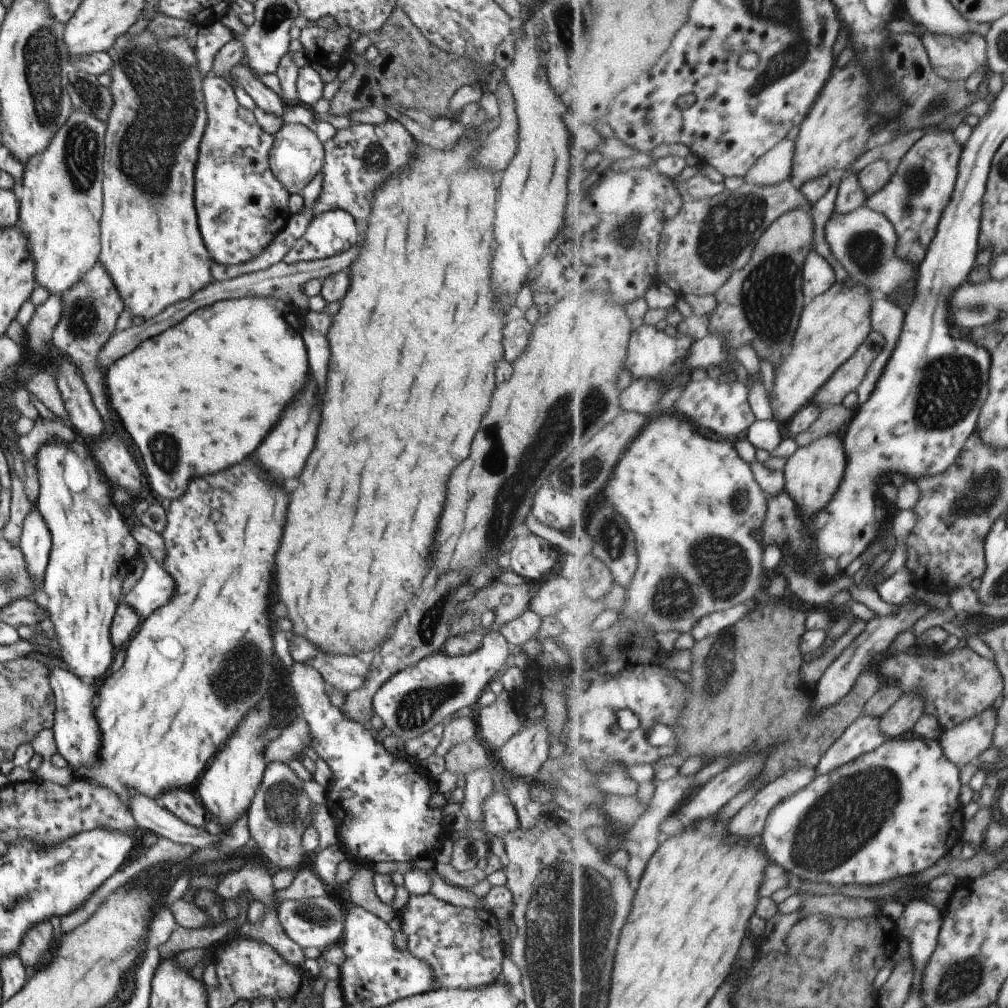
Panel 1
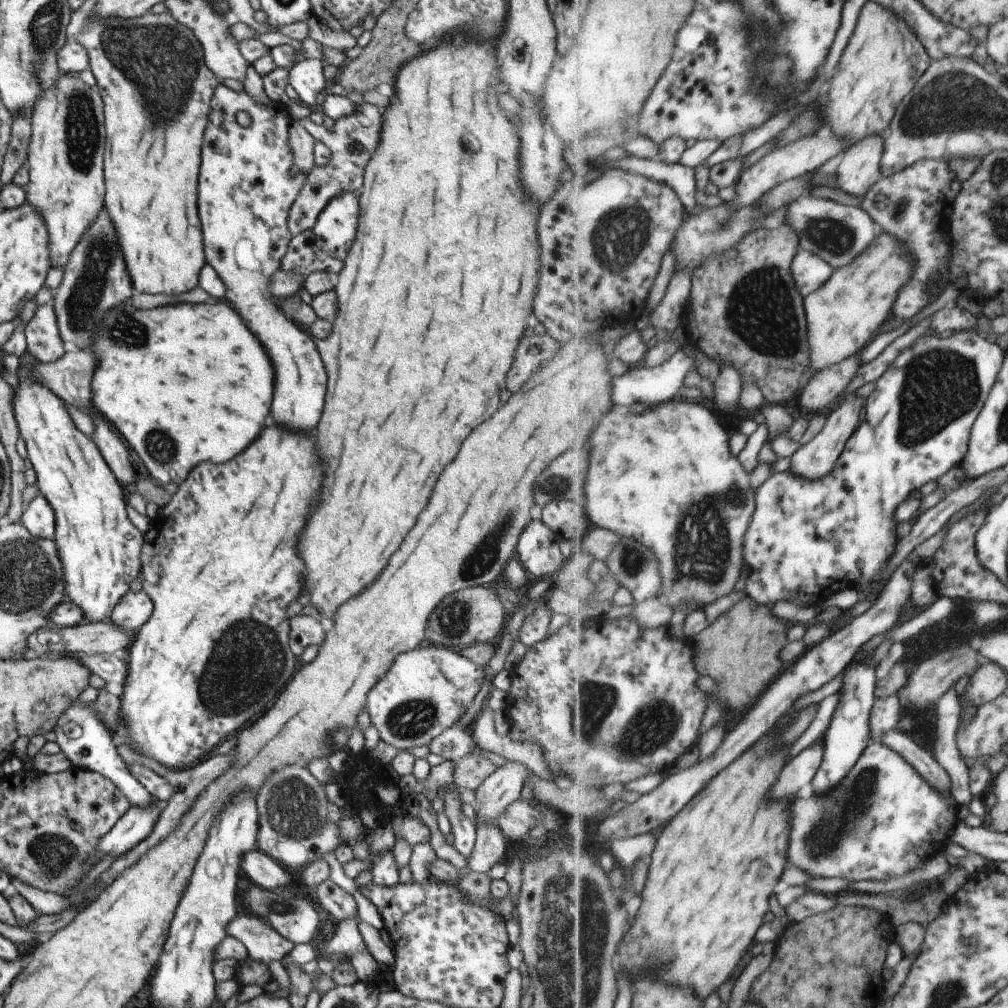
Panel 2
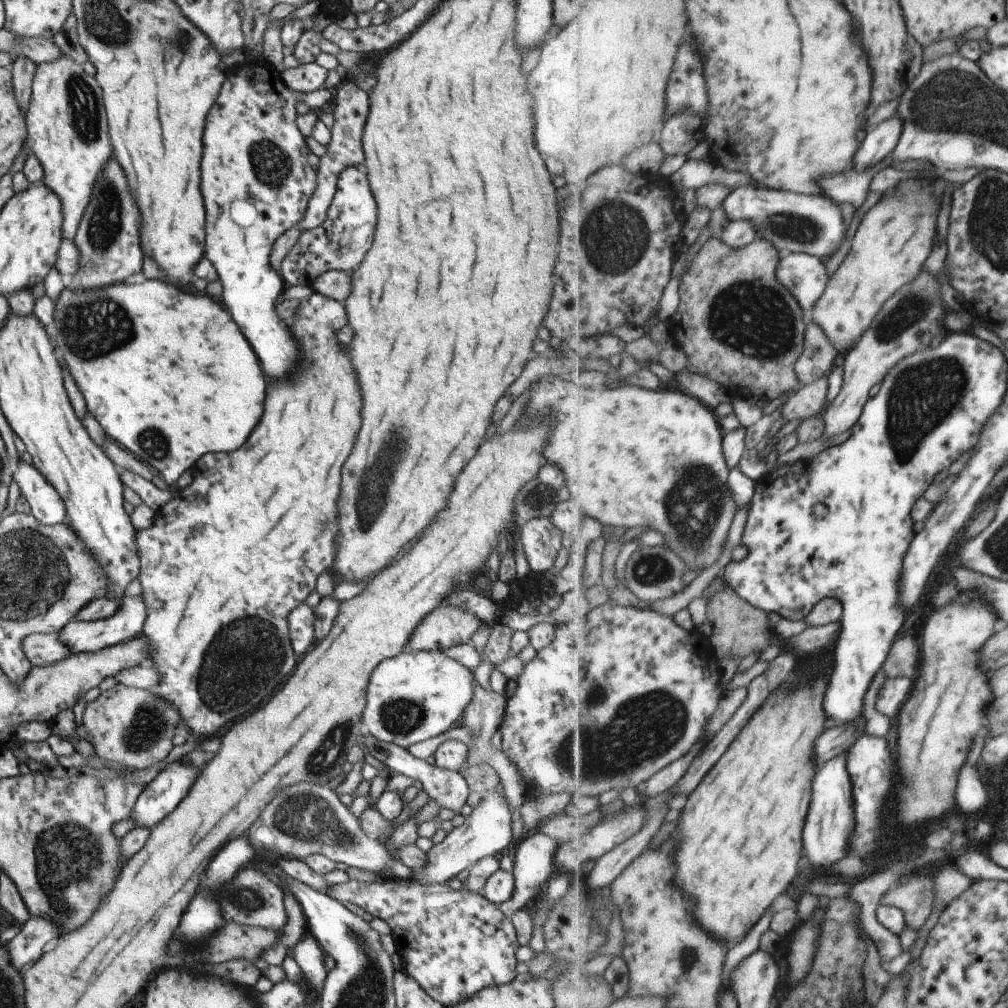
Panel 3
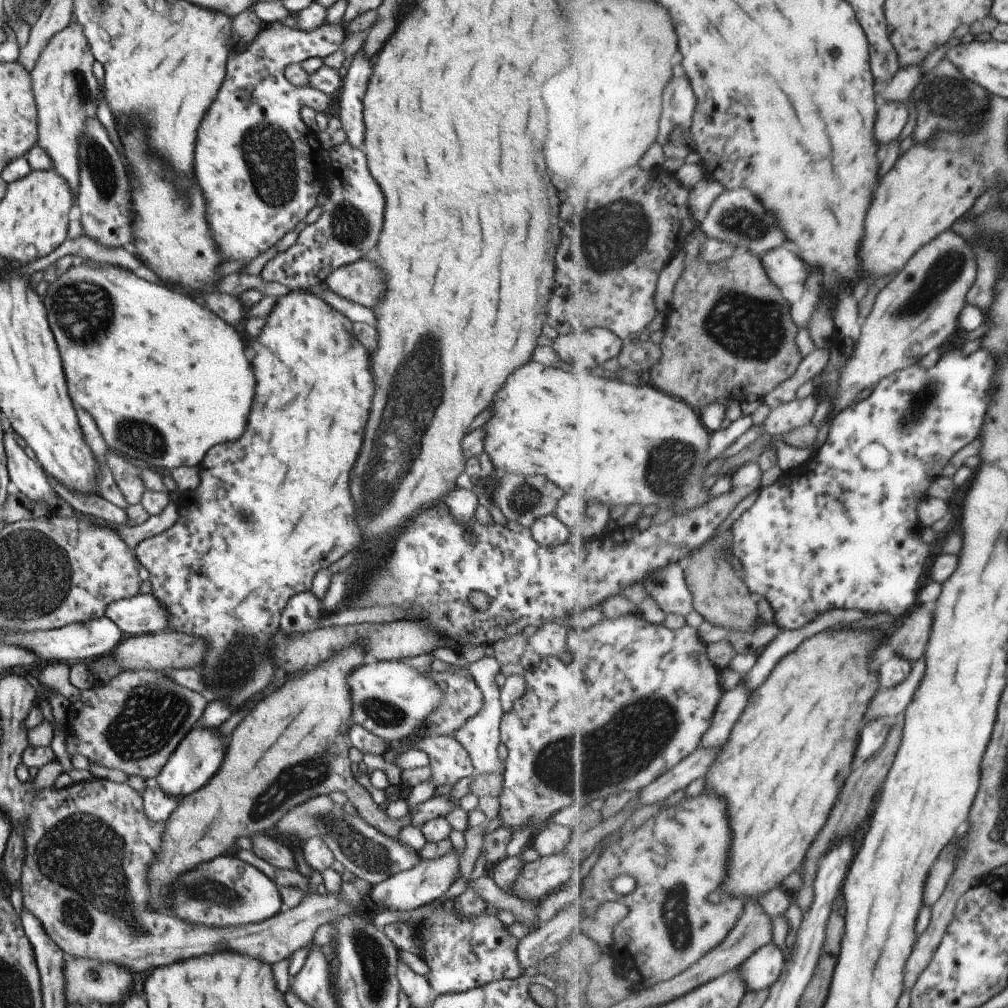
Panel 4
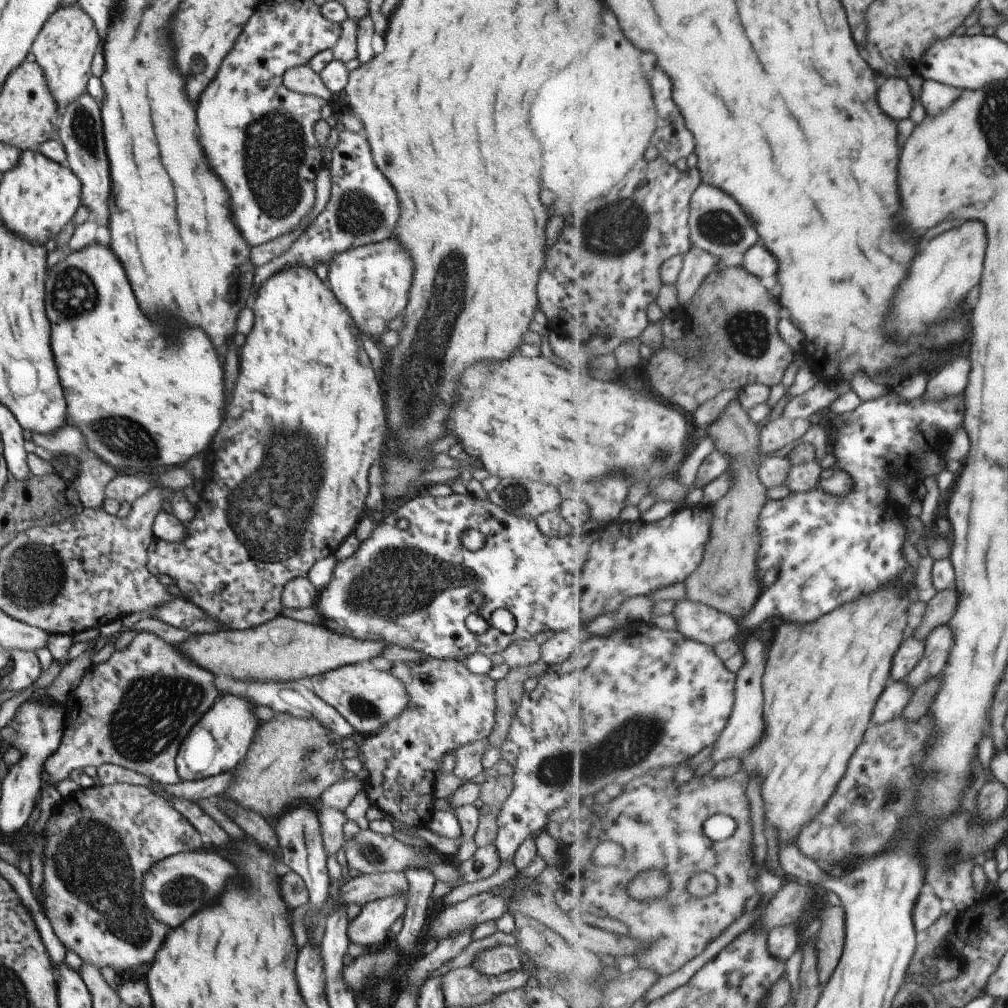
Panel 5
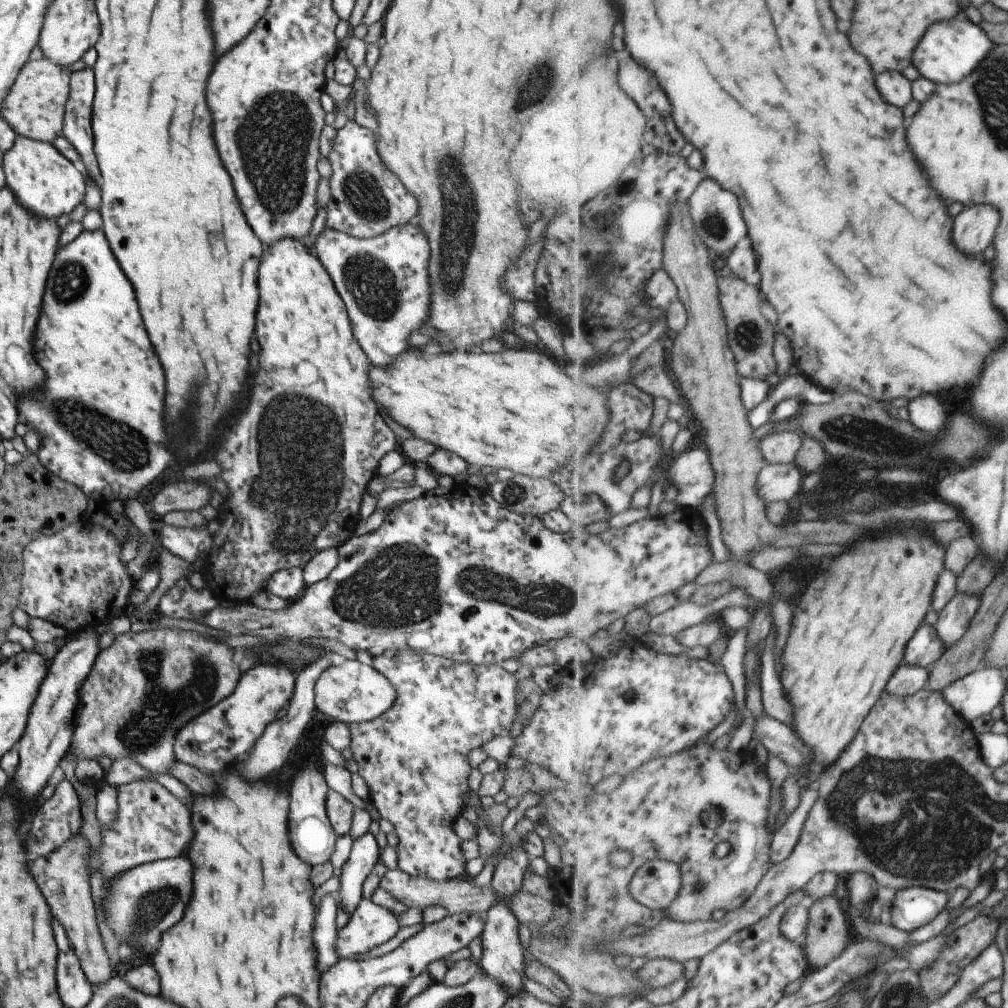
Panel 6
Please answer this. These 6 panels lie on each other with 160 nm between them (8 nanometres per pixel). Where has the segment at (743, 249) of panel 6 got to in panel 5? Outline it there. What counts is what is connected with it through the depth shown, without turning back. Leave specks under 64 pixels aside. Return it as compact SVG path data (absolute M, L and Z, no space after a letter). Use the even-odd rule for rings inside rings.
M761 240L761 244L757 244L757 248L751 248L748 254L744 256L742 266L747 268L755 277L761 276L761 280L765 280L765 286L769 288L769 292L773 292L773 296L781 294L781 288L777 284L779 262L765 248L763 240Z

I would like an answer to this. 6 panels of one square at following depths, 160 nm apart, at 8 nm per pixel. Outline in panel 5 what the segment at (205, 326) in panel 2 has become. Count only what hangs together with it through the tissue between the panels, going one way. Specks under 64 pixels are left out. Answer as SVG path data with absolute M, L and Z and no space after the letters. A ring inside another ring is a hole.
M91 244L64 255L46 272L43 294L51 332L49 347L67 402L65 420L67 425L83 432L87 450L99 456L100 462L105 460L115 470L179 466L211 442L225 406L223 368L217 354L207 336L195 328L181 330L173 340L167 340L161 334L161 326L139 312L125 272L109 248Z

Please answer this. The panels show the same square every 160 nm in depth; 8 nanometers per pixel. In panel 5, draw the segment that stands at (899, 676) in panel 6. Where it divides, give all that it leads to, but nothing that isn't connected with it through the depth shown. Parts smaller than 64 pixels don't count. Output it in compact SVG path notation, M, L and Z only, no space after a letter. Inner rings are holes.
M893 682L886 688L886 692L881 696L876 706L876 711L872 715L873 724L887 724L889 720L902 717L907 704L915 696L916 690L911 690L907 682Z

